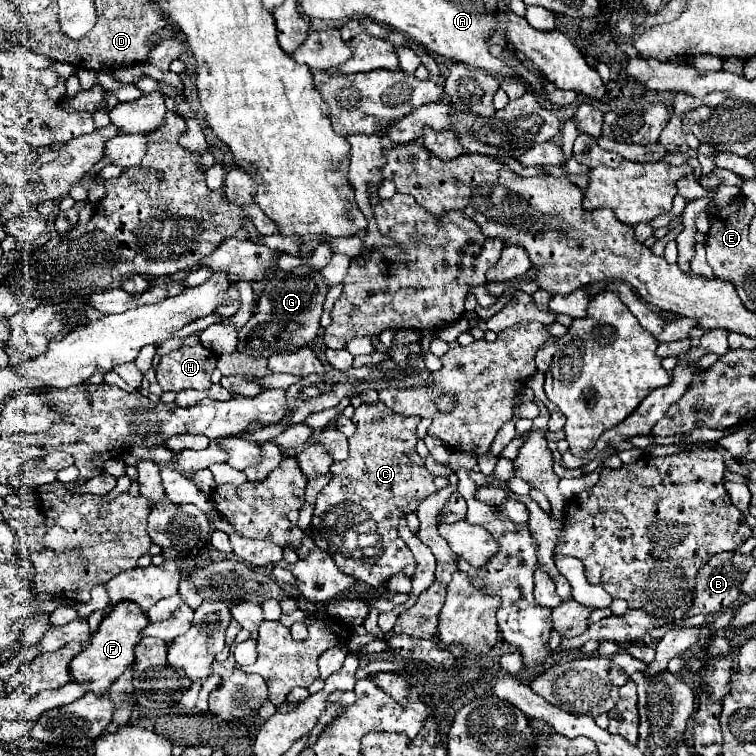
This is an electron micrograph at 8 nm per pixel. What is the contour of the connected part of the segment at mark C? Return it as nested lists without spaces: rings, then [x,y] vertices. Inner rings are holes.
[[[363,403],[359,409],[355,409],[353,423],[357,425],[357,431],[353,437],[349,437],[349,457],[343,461],[335,461],[331,465],[333,479],[323,487],[323,491],[317,495],[315,501],[315,513],[311,521],[311,537],[317,543],[317,547],[329,555],[333,555],[337,569],[345,575],[351,575],[357,581],[363,581],[377,589],[377,593],[385,599],[391,599],[395,593],[387,589],[387,581],[403,573],[407,577],[413,577],[417,563],[405,541],[399,537],[397,525],[405,511],[405,507],[413,501],[423,501],[427,495],[423,491],[437,491],[433,485],[433,477],[425,469],[425,461],[417,455],[415,445],[419,441],[415,429],[421,419],[417,417],[405,417],[395,411],[389,411],[383,403],[367,405]]]

